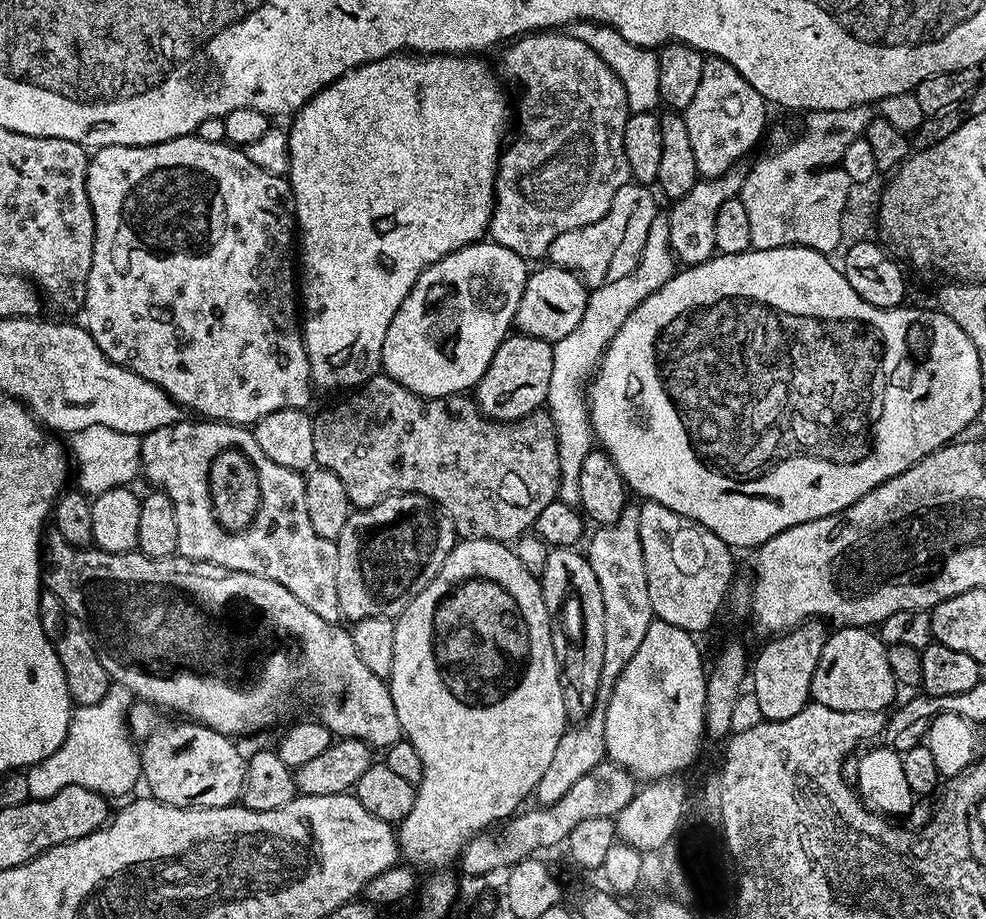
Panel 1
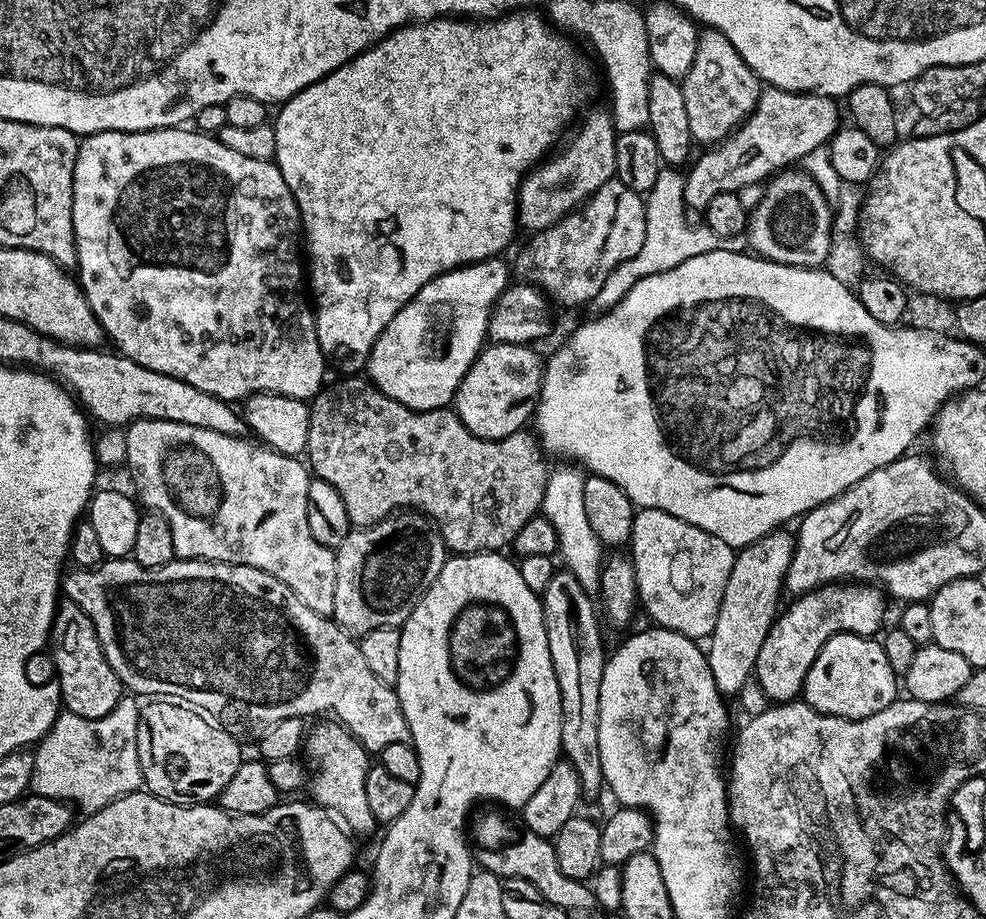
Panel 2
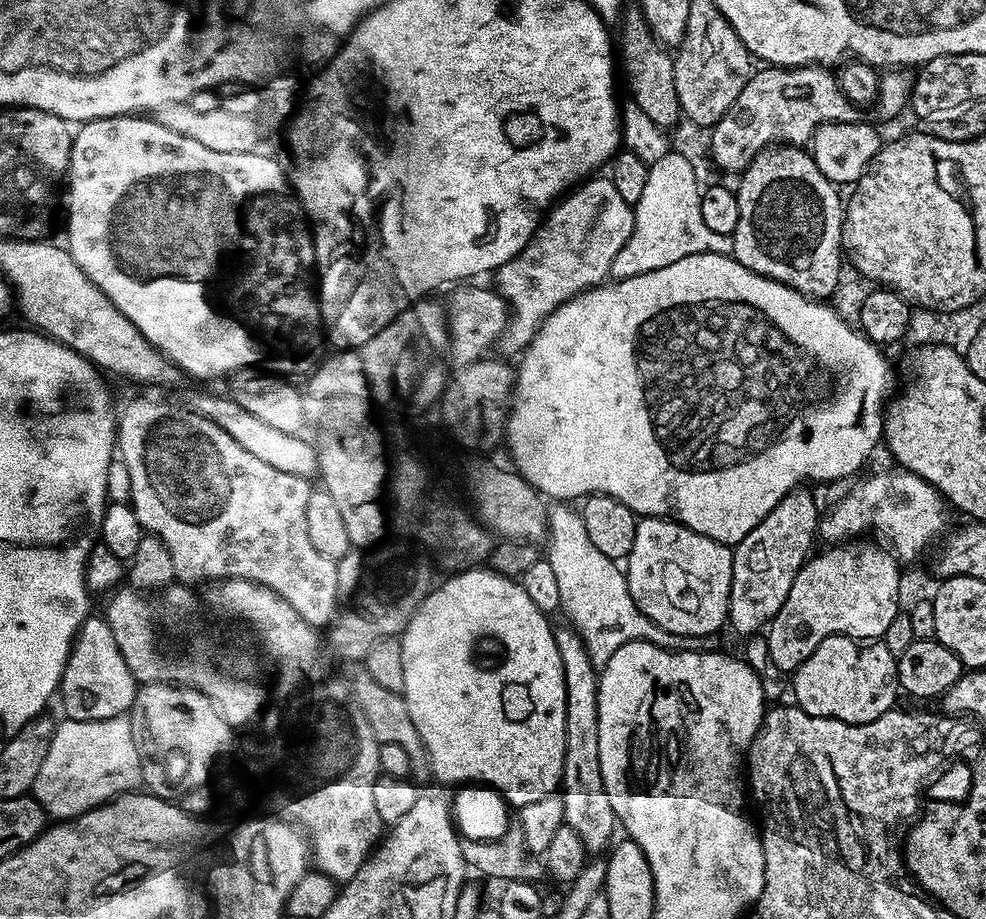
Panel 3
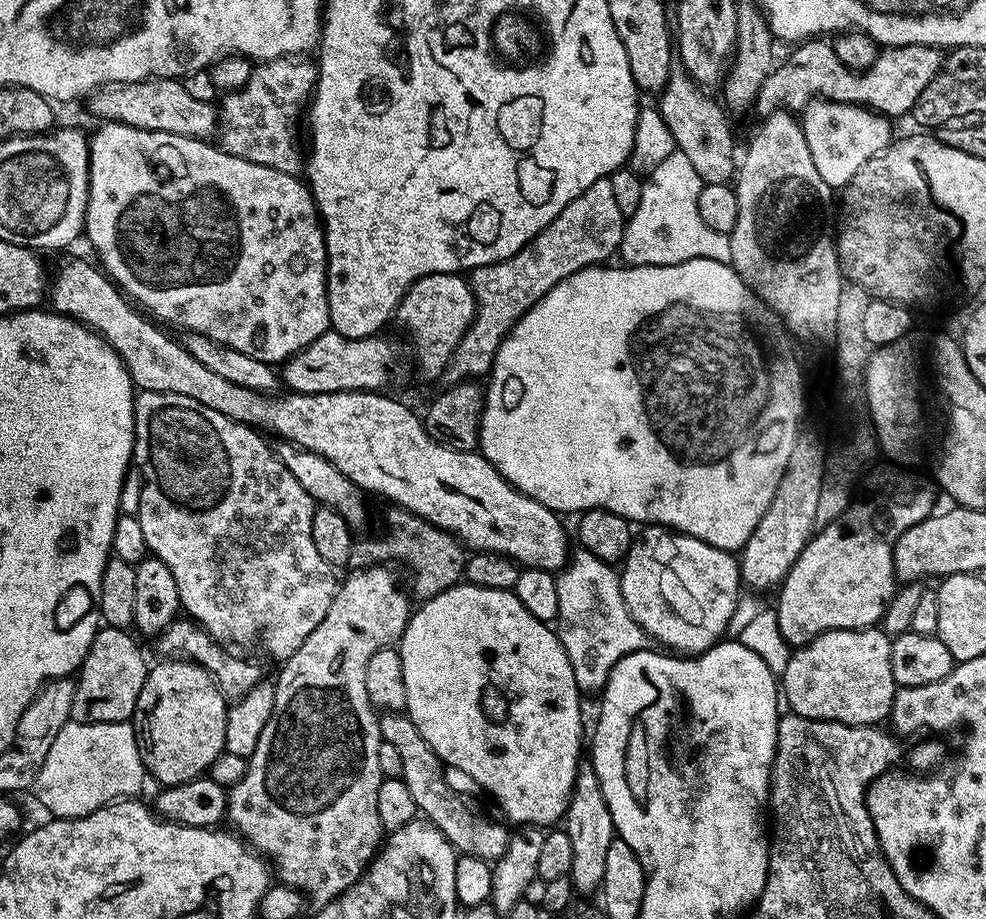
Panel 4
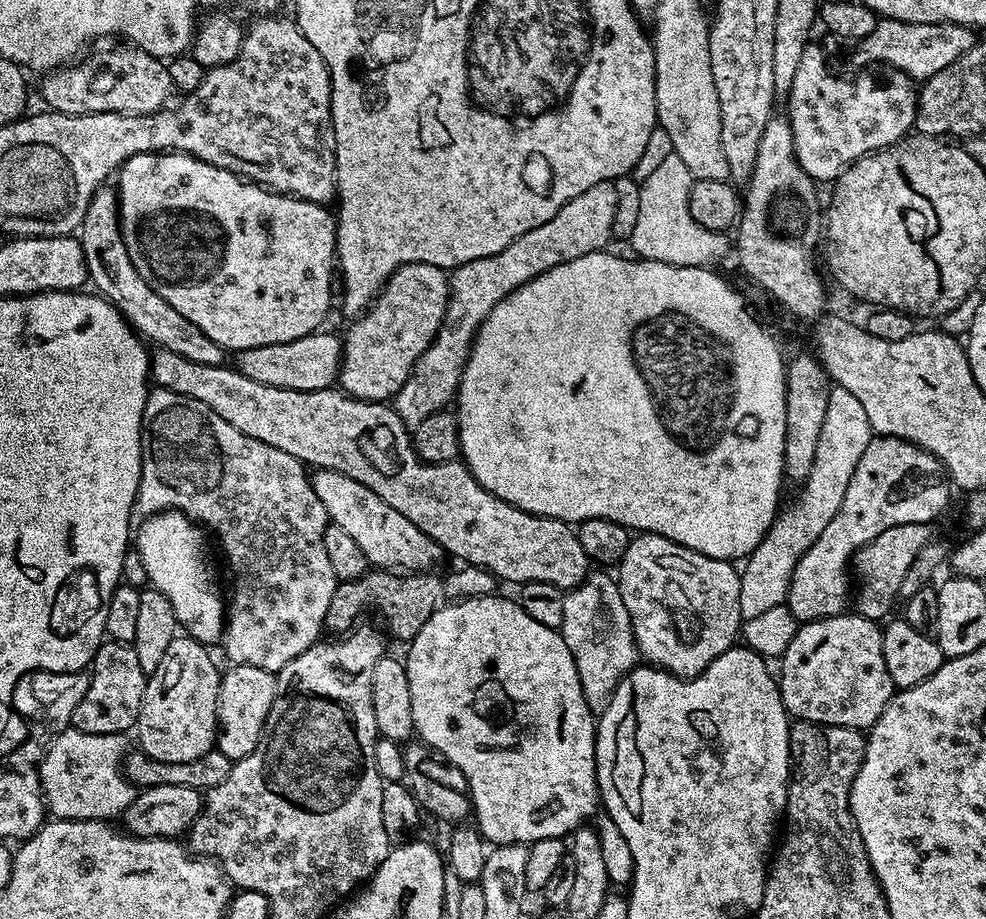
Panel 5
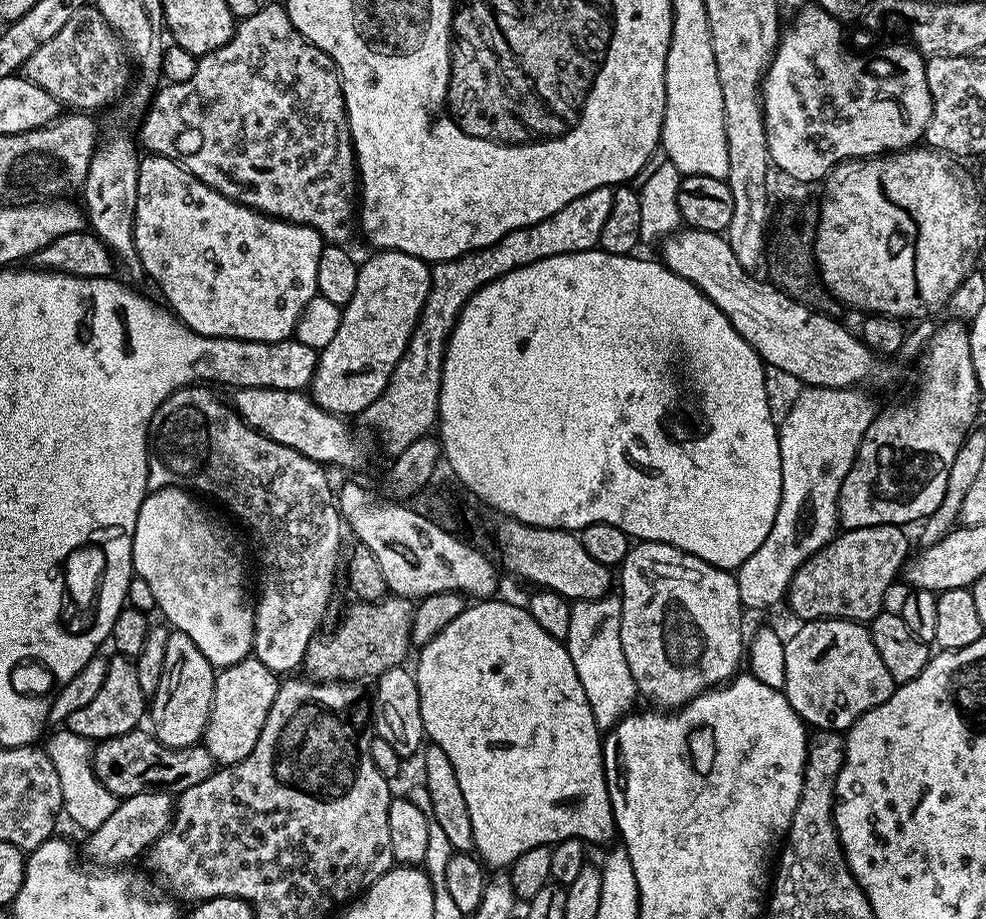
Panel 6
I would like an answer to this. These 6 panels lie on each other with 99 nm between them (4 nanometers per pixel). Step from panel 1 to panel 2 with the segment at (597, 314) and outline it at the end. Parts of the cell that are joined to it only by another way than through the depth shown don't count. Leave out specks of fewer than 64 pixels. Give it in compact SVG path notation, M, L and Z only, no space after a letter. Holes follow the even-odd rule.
M672 166L661 167L658 174L658 182L646 194L644 205L646 206L646 238L642 241L642 250L634 258L614 266L610 270L610 278L602 282L602 290L593 298L591 307L596 310L607 310L614 307L619 300L626 298L630 290L642 278L650 278L654 274L662 274L666 270L674 270L674 266L682 266L690 258L698 254L706 254L714 250L730 250L731 252L743 252L748 248L747 235L734 238L721 238L710 230L707 224L691 220L690 209L684 202L684 177L683 171ZM553 467L548 473L546 494L542 498L540 512L558 530L559 559L564 559L563 567L578 578L578 582L589 594L595 593L600 587L600 565L602 563L602 545L594 534L589 520L586 518L586 505L582 503L582 486L585 473L579 467Z

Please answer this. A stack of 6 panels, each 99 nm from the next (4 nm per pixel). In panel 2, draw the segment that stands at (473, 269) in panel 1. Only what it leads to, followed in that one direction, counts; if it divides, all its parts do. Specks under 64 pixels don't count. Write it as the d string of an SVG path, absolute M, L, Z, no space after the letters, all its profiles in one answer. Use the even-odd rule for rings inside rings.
M493 258L479 264L465 264L462 268L451 268L450 271L444 272L438 278L426 282L426 286L422 286L422 290L418 290L418 294L414 294L411 302L406 306L402 306L402 310L398 310L398 314L394 314L394 318L390 318L386 330L382 330L382 334L373 342L372 348L368 351L366 376L367 379L372 381L372 386L378 390L382 390L382 394L394 398L394 402L402 402L402 406L410 406L410 410L425 412L426 410L434 410L435 408L449 407L456 399L456 391L466 374L466 370L470 370L470 366L476 361L476 356L479 354L480 349L485 347L488 340L488 323L492 317L492 309L495 308L496 300L504 293L505 288L510 283L510 277L508 277L508 272L510 276L509 265L507 268L502 261L503 259Z

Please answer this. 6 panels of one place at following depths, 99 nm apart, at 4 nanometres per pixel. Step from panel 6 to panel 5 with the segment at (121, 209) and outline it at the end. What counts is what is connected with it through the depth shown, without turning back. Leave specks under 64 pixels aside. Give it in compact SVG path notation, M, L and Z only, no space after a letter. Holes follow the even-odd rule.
M108 187L96 189L78 229L91 287L123 314L133 332L145 341L153 340L156 348L170 350L190 362L202 362L202 366L223 365L225 348L218 346L214 338L206 338L190 318L178 314L178 310L174 310L174 306L170 306L170 302L166 302L166 298L162 298L162 294L153 290L146 278L140 276L129 241L128 244L124 241L124 232L120 229L120 200L115 190Z

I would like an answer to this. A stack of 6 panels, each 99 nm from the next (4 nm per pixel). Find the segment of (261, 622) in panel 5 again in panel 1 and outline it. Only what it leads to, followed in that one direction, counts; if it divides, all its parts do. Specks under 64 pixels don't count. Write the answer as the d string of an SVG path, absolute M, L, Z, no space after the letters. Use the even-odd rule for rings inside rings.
M181 422L162 426L147 432L140 442L142 476L174 502L174 518L178 518L177 553L191 560L270 578L286 586L286 590L290 590L302 606L310 606L318 618L326 618L331 624L341 623L336 541L314 534L310 514L306 514L304 476L286 466L278 466L278 462L270 462L247 427L227 422L196 423L200 424ZM228 444L238 444L238 448L252 456L248 466L258 480L254 514L260 516L252 530L234 536L220 532L214 524L220 516L214 498L212 472L206 470L208 460Z

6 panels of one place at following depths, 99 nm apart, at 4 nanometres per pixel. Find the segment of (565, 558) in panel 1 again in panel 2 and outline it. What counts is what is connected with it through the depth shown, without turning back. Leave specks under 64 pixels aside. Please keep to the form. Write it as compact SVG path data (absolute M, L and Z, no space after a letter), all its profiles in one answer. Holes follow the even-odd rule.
M558 570L554 574L554 578L550 578L550 586L546 586L546 590L542 594L542 603L544 606L544 625L546 626L546 642L550 646L550 658L554 662L554 678L558 678L558 690L562 698L562 738L560 739L560 750L563 759L568 760L574 766L574 770L578 770L578 778L580 779L580 790L585 797L596 796L605 787L604 775L602 774L602 754L598 754L598 694L600 693L600 683L602 682L602 670L606 659L606 651L604 652L604 640L600 637L600 624L596 621L596 608L592 605L593 597L578 582L578 578L574 578L574 574L567 570Z

